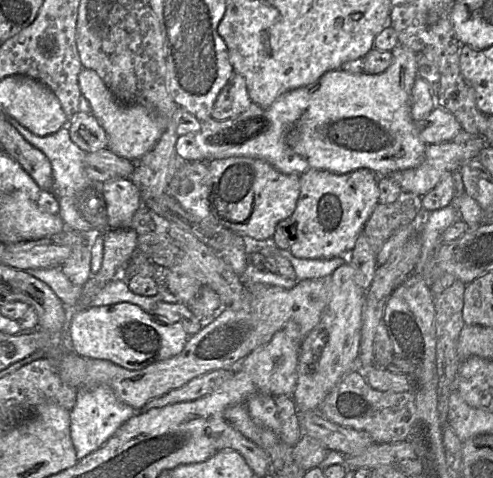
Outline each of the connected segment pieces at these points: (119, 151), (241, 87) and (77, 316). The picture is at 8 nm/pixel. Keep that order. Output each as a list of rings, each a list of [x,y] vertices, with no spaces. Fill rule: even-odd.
[[[82,68],[78,76],[78,84],[82,95],[88,100],[92,115],[104,128],[108,142],[107,148],[115,155],[138,162],[146,153],[153,149],[162,135],[158,120],[153,111],[144,105],[126,105],[119,102],[98,74]]]
[[[234,72],[219,93],[211,116],[218,121],[228,120],[246,111],[251,103],[244,77]]]
[[[125,302],[76,310],[67,328],[71,351],[76,355],[106,360],[128,370],[141,370],[179,354],[189,338],[181,324],[163,324],[140,307]]]

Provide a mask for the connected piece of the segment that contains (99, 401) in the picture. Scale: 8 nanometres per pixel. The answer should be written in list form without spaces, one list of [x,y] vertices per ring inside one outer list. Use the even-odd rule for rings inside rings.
[[[107,386],[79,389],[70,411],[70,438],[78,460],[103,446],[108,439],[133,415],[135,409],[121,402]]]

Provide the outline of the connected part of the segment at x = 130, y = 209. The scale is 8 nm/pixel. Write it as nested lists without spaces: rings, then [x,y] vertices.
[[[113,179],[99,185],[106,205],[108,227],[130,228],[131,220],[142,206],[140,190],[129,179]]]

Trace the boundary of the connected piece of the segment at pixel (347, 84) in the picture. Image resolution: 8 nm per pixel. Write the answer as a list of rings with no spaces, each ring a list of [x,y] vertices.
[[[399,44],[391,53],[390,66],[380,74],[365,72],[353,74],[336,69],[326,72],[311,85],[284,93],[271,106],[265,108],[263,119],[267,121],[267,129],[255,137],[245,138],[238,144],[231,143],[231,140],[245,129],[245,125],[241,123],[237,123],[232,128],[235,132],[229,130],[216,137],[204,135],[200,130],[197,133],[178,136],[175,146],[176,154],[179,159],[202,162],[240,156],[258,158],[267,161],[283,174],[299,175],[310,169],[334,174],[368,169],[377,176],[382,176],[414,168],[422,163],[427,146],[420,139],[415,121],[411,117],[411,91],[418,77],[416,53]]]

